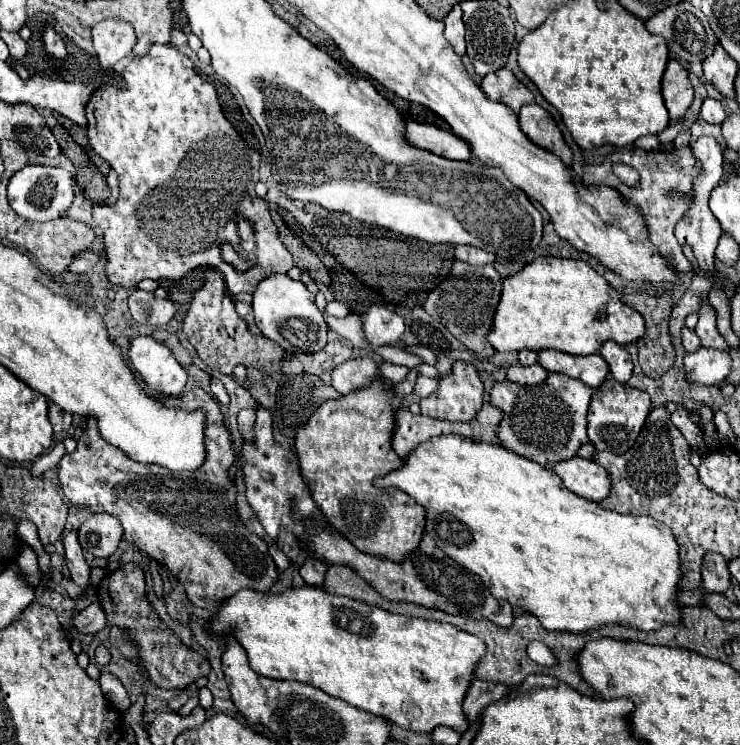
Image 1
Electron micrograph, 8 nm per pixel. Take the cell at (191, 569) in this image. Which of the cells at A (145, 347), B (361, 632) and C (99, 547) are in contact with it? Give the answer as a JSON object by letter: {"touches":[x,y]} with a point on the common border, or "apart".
{"A":{"touches":[170,396]},"B":{"touches":[240,590]},"C":{"touches":[115,518]}}

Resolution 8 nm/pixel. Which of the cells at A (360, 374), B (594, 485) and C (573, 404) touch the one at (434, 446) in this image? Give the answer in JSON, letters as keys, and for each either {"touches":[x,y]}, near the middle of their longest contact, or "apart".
{"A":"apart","B":{"touches":[571,490]},"C":{"touches":[526,457]}}

